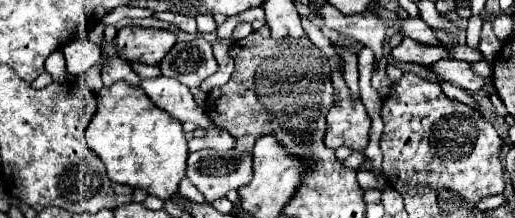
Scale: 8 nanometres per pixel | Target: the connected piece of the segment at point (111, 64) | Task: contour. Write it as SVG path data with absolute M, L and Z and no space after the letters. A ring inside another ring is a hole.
M107 56L101 62L101 78L103 78L105 86L111 86L111 84L115 84L119 80L125 80L127 84L133 84L133 86L139 84L139 76L133 72L131 64L123 62L117 56Z

